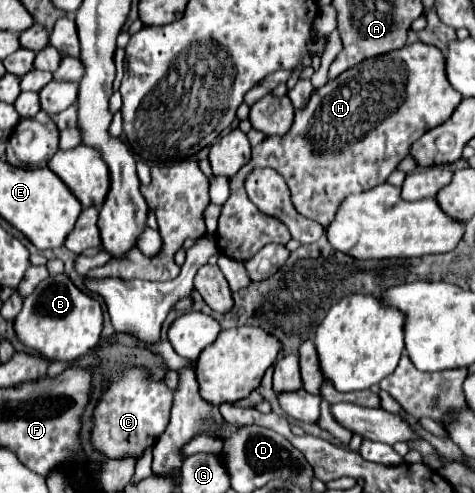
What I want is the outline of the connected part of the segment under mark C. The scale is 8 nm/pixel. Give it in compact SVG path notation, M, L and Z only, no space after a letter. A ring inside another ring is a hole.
M130 369L126 375L118 375L106 383L106 391L94 413L92 441L96 449L106 453L110 459L136 455L152 445L166 429L172 407L172 391L164 383L148 381L148 375L140 369Z

